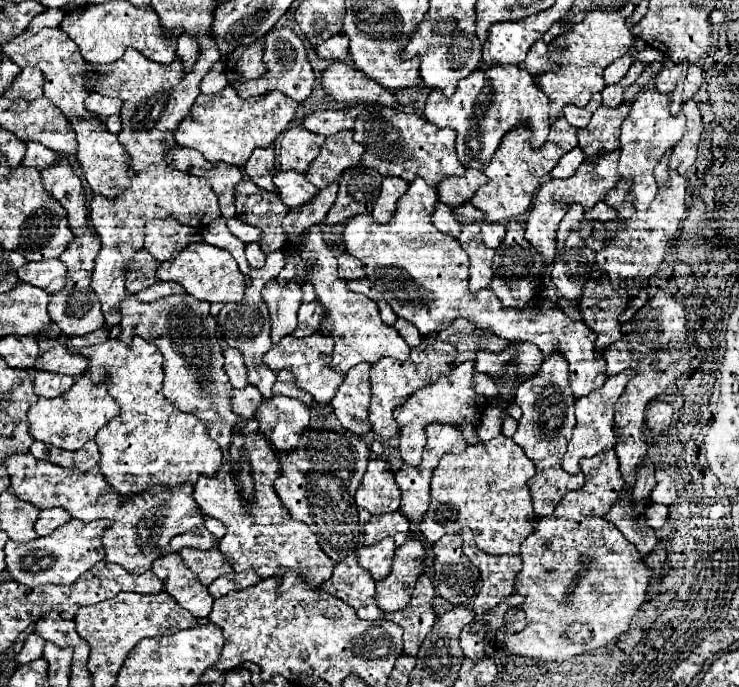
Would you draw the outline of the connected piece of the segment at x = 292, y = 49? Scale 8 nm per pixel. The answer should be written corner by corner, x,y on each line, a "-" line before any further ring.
274,27
270,33
264,35
262,41
264,41
264,65
266,65
266,73
260,79
232,83
232,87
238,93
238,97
250,99
250,97
264,95
266,91
280,91
286,97
296,99
298,103
304,101
312,93
312,89
314,89
316,75
314,75
312,65
308,61
308,53
304,49
302,39
290,27

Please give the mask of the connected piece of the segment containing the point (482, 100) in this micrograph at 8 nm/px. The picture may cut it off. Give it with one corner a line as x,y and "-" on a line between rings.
504,65
474,71
466,79
460,79
452,97
446,97
440,89
434,89
426,99
424,117
436,127
454,129
458,133
456,153
460,163
464,167
484,171
492,161
502,137
520,125
532,131
532,149
540,149
550,133
548,111
548,97
534,85
534,77
516,65

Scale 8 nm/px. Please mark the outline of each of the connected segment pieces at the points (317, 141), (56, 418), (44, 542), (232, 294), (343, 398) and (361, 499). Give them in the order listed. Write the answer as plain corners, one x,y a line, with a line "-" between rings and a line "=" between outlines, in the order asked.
302,125
288,129
280,141
280,155
278,155
280,169
304,173
308,165
314,161
314,157
318,155
324,139
326,137
310,133
=
84,373
74,381
72,389
66,391
64,395
56,399
40,397
34,403
34,407
28,411
28,421
36,441
42,441
66,451
78,451
86,441
94,439
94,435
116,415
118,415
116,401
112,401
106,387
102,383
100,385
90,383
90,377
=
70,519
62,527
58,527
52,535
34,539
30,543
14,543
6,545
6,569
12,579
24,583
28,587
38,587
44,583
54,585
72,585
84,571
92,569
94,563
104,559
102,535
112,527
108,519
96,519
90,523
82,523
78,519
=
192,243
192,247
186,247
176,259
160,263
156,277
160,281
176,281
184,287
186,293
208,303
238,303
244,297
246,287
246,279
240,273
234,257
228,251
208,243
=
368,363
352,367
342,385
338,387
336,397
332,399
334,415
338,417
340,425
354,435
366,435
370,431
368,369
370,369
=
374,459
368,463
354,501
358,507
368,509
372,515
392,513
400,507
400,489
386,461

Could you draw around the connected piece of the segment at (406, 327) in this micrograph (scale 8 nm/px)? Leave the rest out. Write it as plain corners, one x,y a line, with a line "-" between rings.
398,319
394,327
396,327
396,331
400,333
400,337
402,337
410,347
416,347
416,345
422,341
420,331
416,331
416,327
412,327
412,323
408,323
408,321
404,321
404,319

